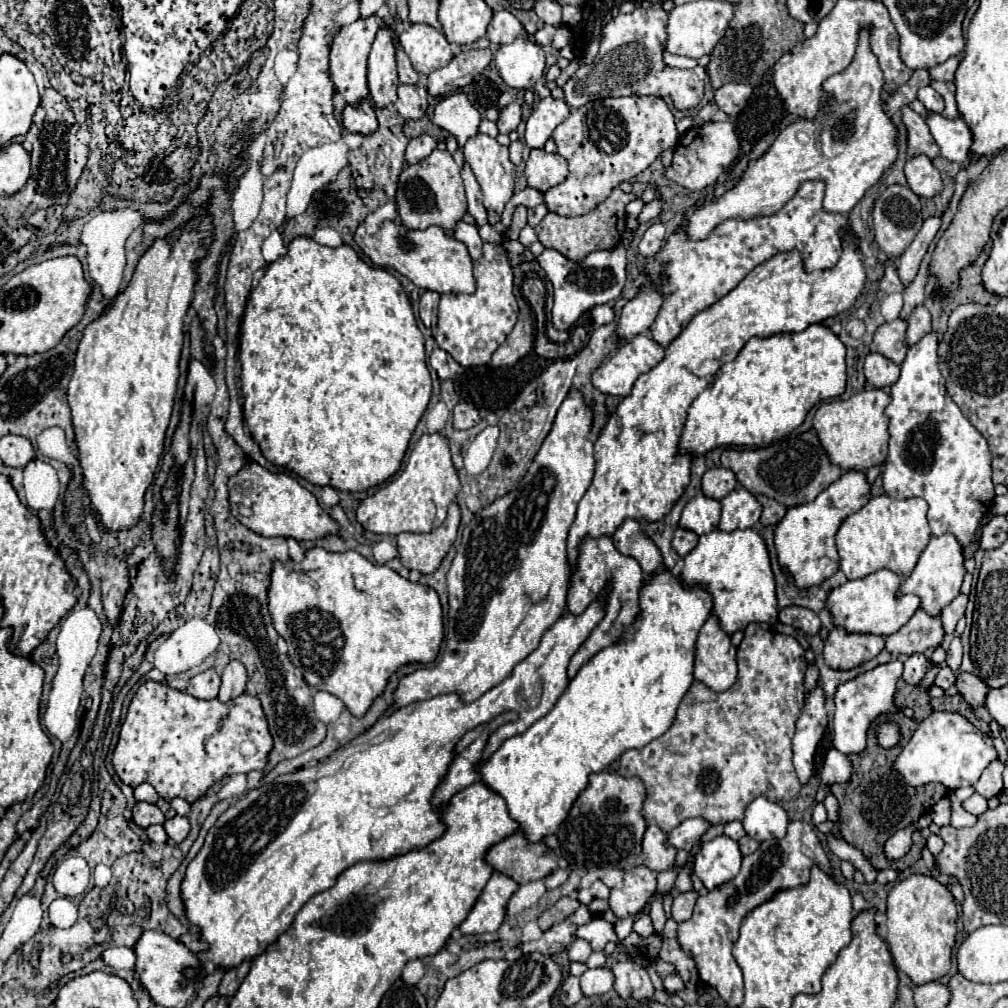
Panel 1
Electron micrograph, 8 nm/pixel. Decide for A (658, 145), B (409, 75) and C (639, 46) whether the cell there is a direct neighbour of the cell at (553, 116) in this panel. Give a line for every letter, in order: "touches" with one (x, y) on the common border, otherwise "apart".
A: touches (559, 124)
B: apart
C: touches (567, 103)

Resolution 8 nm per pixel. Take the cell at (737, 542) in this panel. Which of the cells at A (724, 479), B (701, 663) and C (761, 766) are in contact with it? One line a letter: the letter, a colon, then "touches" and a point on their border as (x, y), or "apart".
A: apart
B: touches (721, 624)
C: touches (750, 623)

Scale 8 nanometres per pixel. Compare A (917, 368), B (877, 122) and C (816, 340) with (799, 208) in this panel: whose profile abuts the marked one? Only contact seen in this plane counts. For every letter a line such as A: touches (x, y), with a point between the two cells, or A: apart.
A: apart
B: touches (766, 215)
C: apart

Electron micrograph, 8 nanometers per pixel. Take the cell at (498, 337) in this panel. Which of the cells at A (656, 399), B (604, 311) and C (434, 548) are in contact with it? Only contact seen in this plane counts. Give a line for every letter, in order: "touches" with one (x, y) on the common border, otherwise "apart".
A: apart
B: apart
C: apart

